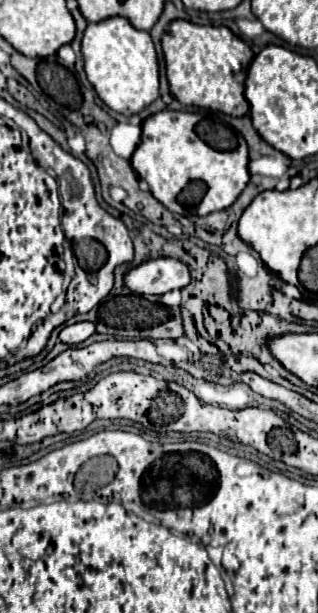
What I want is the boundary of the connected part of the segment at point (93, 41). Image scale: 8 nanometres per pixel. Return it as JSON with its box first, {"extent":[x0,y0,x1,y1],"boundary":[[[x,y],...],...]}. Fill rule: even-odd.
{"extent":[82,17,158,115],"boundary":[[[110,17],[88,23],[82,37],[84,71],[98,97],[122,115],[134,115],[158,97],[158,59],[156,49],[146,31],[138,31],[124,17]]]}

